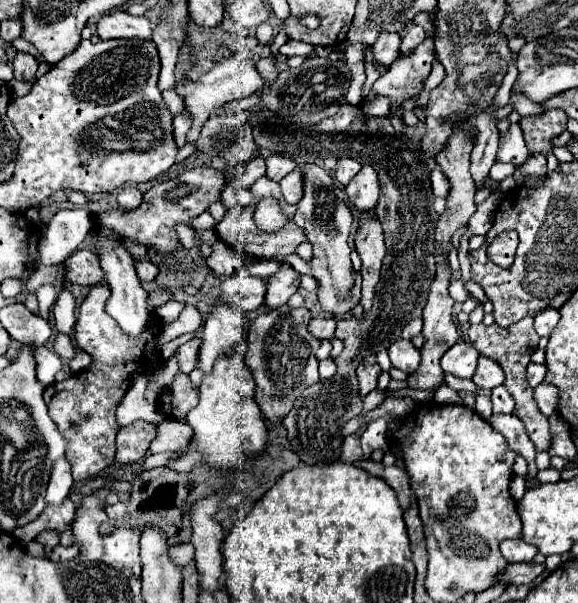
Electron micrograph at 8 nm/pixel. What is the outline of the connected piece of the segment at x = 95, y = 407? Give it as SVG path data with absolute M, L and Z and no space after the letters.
M95 284L87 298L79 308L79 318L75 322L75 342L77 346L93 358L93 366L69 376L65 382L55 382L45 388L45 404L53 422L57 424L59 432L67 440L67 460L73 466L75 482L89 480L105 470L113 462L113 448L115 448L115 410L121 404L123 396L131 386L133 374L147 374L153 372L161 362L159 348L157 348L157 334L161 330L161 320L157 316L157 308L163 306L173 298L169 288L157 288L149 292L149 324L145 332L137 340L129 340L125 332L121 332L119 324L103 312L103 304L109 298L111 290L107 284Z

